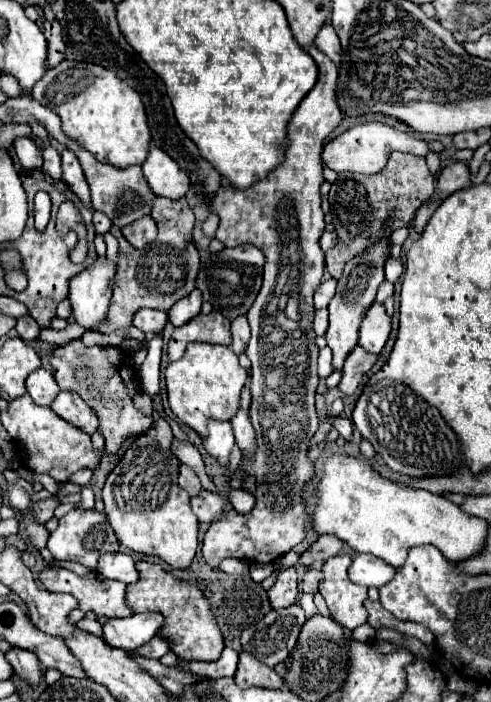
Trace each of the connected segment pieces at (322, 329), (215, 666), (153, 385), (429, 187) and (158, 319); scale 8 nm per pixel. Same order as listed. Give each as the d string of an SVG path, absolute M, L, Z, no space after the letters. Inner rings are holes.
M316 310L314 314L314 332L318 336L324 336L326 334L326 328L328 328L328 310Z
M224 648L222 656L214 662L178 662L178 666L186 672L192 672L196 676L208 676L208 678L220 678L220 676L234 676L238 664L238 652L232 648Z
M158 334L148 342L148 356L140 368L142 376L142 390L146 394L156 394L160 390L160 352L162 352L162 336Z
M392 152L384 170L372 176L340 172L330 188L330 214L338 234L338 242L326 252L326 268L332 278L340 278L344 264L358 252L370 248L380 232L384 230L386 216L396 210L396 228L408 226L416 210L434 194L434 176L426 164L424 156L414 156L408 152Z
M144 308L144 310L138 310L136 316L134 316L134 326L140 328L142 332L162 332L164 326L168 322L168 314L166 312L160 312L160 310L150 310L150 308Z

